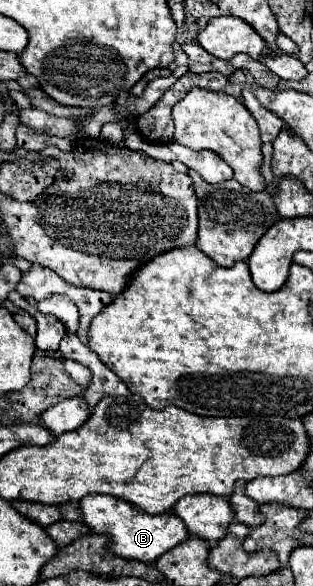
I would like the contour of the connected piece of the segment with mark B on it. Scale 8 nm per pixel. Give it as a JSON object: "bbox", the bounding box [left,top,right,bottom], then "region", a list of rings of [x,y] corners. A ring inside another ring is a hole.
{"bbox":[81,495,189,563],"region":[[[91,495],[81,499],[81,513],[83,513],[83,523],[91,527],[95,533],[111,537],[111,547],[109,551],[125,557],[125,559],[137,559],[145,563],[157,561],[163,553],[169,549],[177,547],[189,537],[189,531],[185,523],[173,515],[173,511],[167,511],[167,515],[143,515],[139,507],[131,507],[123,499],[115,499],[111,495]]]}

